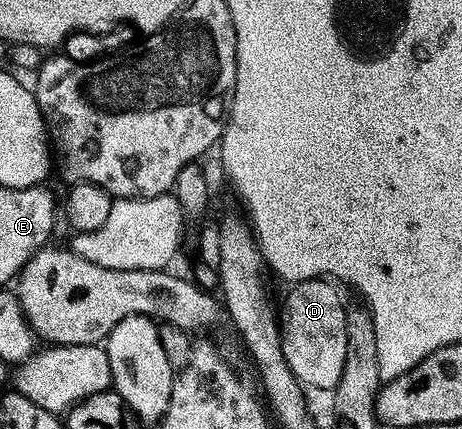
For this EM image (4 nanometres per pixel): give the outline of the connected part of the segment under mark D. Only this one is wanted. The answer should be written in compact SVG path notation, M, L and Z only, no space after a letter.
M310 278L294 283L281 306L279 335L285 360L304 387L315 390L334 391L345 368L345 320L348 307L338 294L336 283L321 278Z

